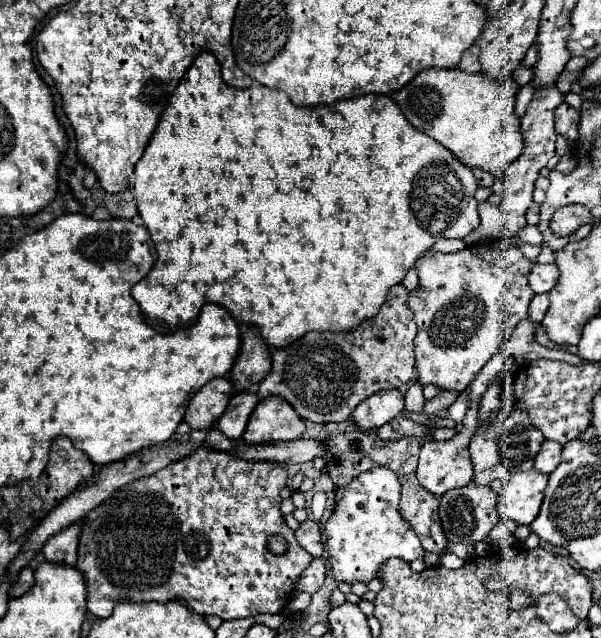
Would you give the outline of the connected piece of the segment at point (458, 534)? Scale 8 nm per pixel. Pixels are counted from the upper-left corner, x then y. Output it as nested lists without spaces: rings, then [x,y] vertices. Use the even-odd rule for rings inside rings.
[[[469,483],[467,487],[453,489],[439,499],[439,517],[443,531],[451,543],[475,543],[483,541],[487,533],[499,523],[501,515],[497,513],[497,495],[489,485]]]

